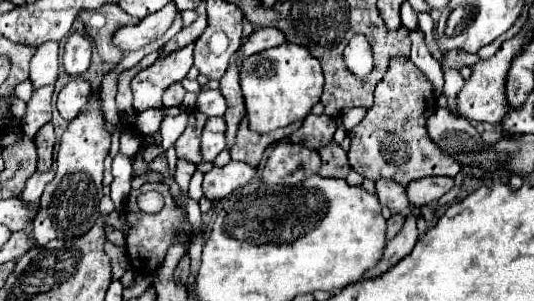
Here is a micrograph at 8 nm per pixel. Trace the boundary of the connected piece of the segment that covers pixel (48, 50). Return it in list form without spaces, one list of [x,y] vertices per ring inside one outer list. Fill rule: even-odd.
[[[49,41],[41,47],[37,47],[33,59],[31,59],[31,83],[33,89],[55,85],[59,75],[59,55],[57,55],[57,43]]]

